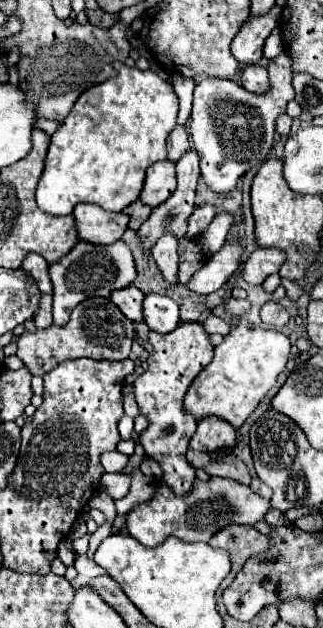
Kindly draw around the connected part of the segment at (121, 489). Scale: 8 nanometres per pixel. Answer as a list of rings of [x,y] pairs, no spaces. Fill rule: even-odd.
[[[136,469],[129,473],[104,473],[100,479],[100,489],[106,491],[114,501],[122,499],[128,495],[128,487],[130,487],[130,475]]]

